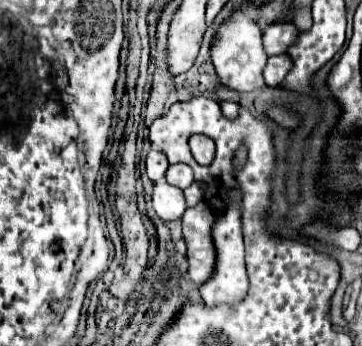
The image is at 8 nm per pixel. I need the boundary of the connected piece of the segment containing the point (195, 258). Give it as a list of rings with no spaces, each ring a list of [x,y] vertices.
[[[203,202],[195,208],[187,208],[183,214],[183,238],[187,242],[187,276],[201,286],[209,280],[215,266],[215,248],[211,240],[211,224],[217,214]]]

